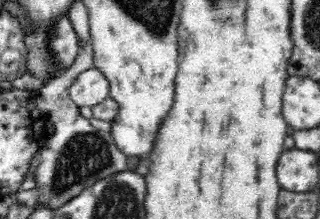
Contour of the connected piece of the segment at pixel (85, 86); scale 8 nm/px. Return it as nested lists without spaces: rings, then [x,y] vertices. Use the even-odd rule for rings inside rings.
[[[95,66],[78,74],[70,88],[70,97],[79,106],[95,106],[110,97],[110,82]]]

